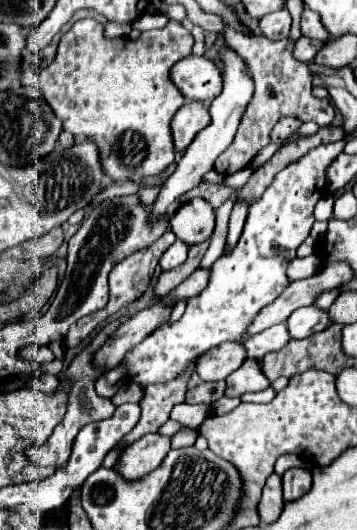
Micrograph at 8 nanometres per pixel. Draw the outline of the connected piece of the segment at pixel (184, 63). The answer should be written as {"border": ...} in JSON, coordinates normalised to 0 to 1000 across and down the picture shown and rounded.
{"border":[[[524,106],[479,132],[479,151],[524,189],[591,192],[619,177],[625,147],[613,128],[569,106]]]}

